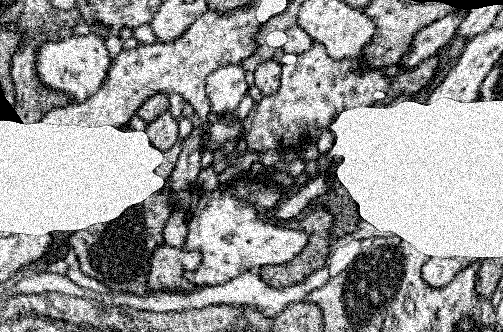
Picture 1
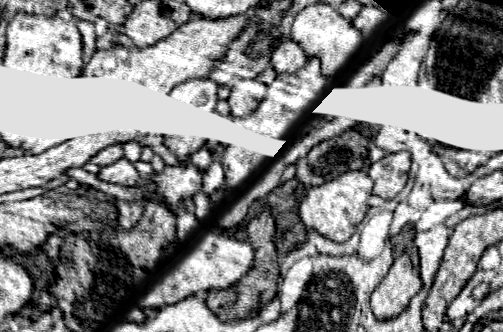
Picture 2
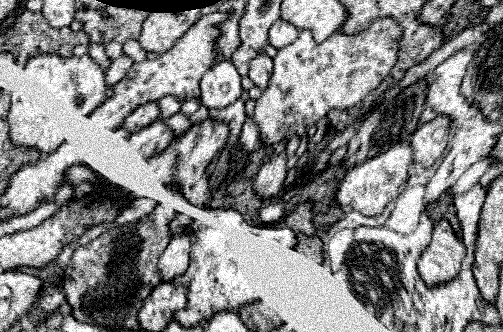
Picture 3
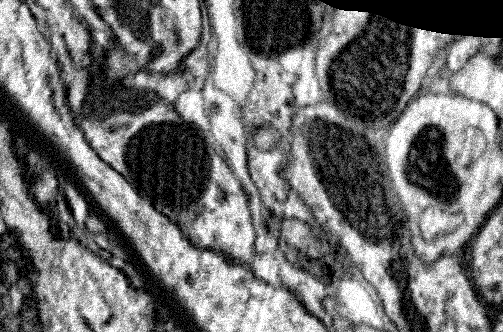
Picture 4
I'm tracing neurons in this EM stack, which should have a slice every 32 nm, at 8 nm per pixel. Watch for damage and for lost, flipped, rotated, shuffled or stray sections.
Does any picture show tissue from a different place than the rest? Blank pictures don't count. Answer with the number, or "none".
4

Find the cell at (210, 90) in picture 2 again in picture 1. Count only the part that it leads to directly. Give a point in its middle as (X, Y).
(225, 89)

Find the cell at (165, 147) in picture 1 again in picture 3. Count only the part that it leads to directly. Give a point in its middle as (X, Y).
(142, 145)

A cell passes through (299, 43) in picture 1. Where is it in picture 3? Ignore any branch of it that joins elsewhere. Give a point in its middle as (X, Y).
(281, 34)

